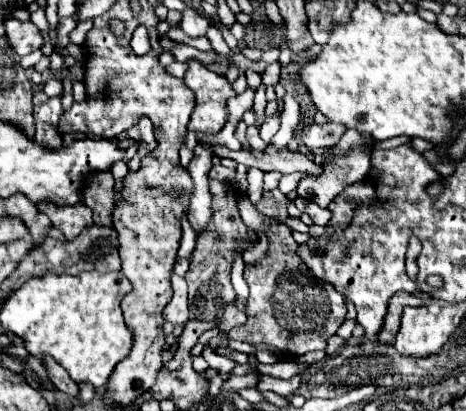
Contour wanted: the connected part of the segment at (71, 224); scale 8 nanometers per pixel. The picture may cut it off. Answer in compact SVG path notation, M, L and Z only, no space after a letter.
M42 202L38 210L44 212L52 220L52 226L58 228L68 240L74 240L82 230L92 226L92 210L82 202L74 206L54 206L50 202Z

